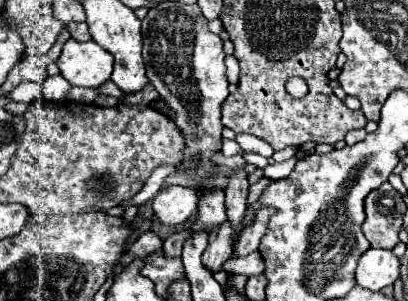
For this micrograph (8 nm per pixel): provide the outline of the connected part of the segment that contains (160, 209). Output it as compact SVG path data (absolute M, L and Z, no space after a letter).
M167 186L153 198L155 216L169 226L185 222L197 210L199 194L187 186Z

